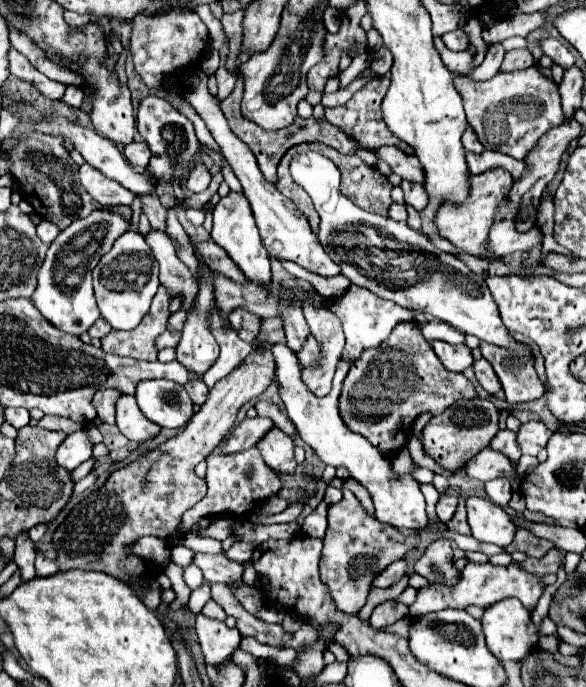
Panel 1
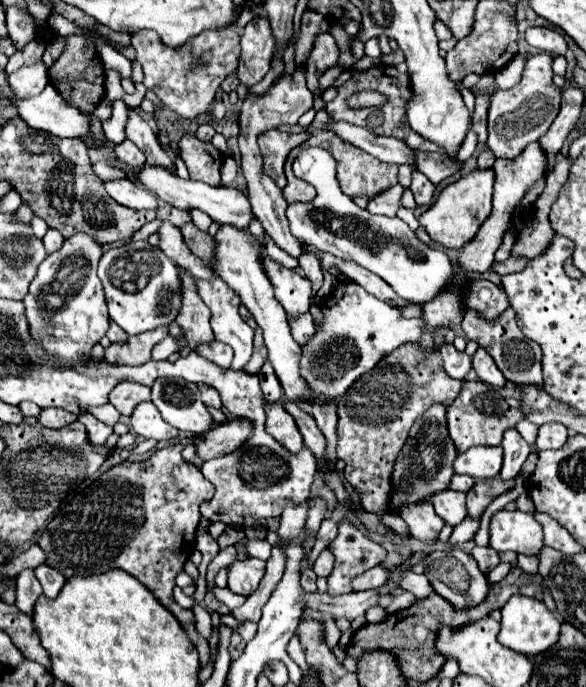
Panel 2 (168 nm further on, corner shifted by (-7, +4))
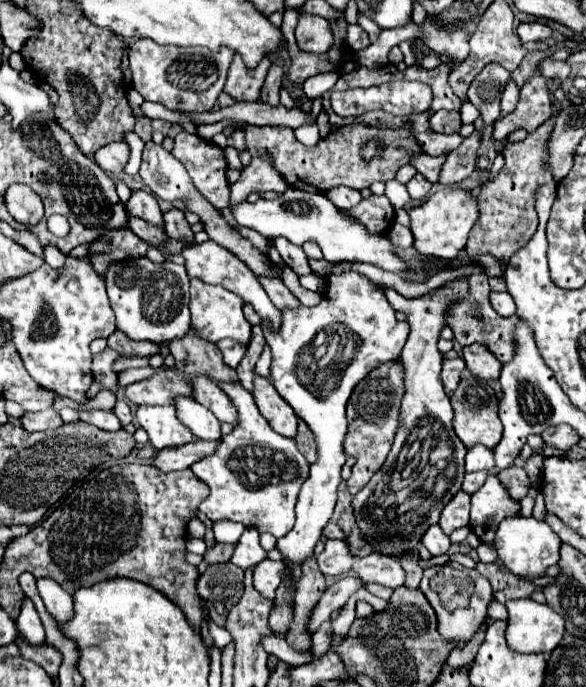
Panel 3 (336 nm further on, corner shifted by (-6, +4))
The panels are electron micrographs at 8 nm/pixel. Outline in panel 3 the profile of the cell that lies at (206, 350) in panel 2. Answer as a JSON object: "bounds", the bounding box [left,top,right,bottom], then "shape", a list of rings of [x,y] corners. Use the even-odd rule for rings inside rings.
{"bounds":[217,340,247,368],"shape":[[[219,340],[217,346],[223,352],[225,364],[229,364],[231,368],[237,368],[237,364],[241,362],[241,358],[247,352],[247,348],[239,348],[239,344],[235,344],[235,340]]]}

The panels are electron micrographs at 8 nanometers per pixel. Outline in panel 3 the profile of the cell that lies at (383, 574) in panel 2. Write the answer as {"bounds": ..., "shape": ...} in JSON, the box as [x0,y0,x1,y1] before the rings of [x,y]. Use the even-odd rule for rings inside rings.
{"bounds":[307,576,363,634],"shape":[[[357,576],[341,578],[341,580],[337,580],[331,588],[327,588],[327,590],[323,592],[323,596],[321,596],[321,600],[319,600],[319,604],[317,604],[315,612],[313,612],[313,616],[311,616],[309,622],[307,622],[307,632],[309,632],[309,634],[315,634],[315,630],[317,630],[325,620],[331,618],[331,612],[343,608],[345,602],[349,600],[349,596],[351,596],[355,590],[359,590],[359,588],[363,588],[363,582],[361,582]]]}

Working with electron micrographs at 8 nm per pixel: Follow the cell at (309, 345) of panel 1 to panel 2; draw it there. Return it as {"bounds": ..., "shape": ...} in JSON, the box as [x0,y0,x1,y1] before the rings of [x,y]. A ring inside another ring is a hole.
{"bounds":[288,312,316,346],"shape":[[[310,312],[302,314],[298,318],[288,318],[288,322],[290,322],[290,328],[292,328],[292,336],[300,346],[308,344],[308,340],[316,334],[316,326],[314,326]]]}

